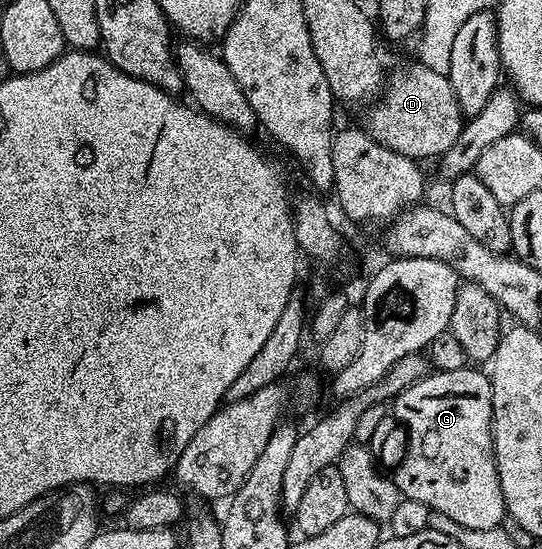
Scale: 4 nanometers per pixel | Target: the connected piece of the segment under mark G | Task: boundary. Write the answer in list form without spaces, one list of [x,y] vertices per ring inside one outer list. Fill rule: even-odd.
[[[468,365],[452,371],[429,373],[421,381],[409,385],[409,389],[405,389],[400,395],[395,396],[393,414],[396,419],[399,419],[407,426],[407,452],[405,453],[405,461],[401,461],[401,465],[394,468],[393,478],[395,484],[399,487],[399,493],[402,498],[421,501],[421,505],[429,505],[432,511],[445,513],[445,517],[453,517],[453,521],[457,521],[457,525],[465,525],[465,529],[493,529],[504,522],[503,519],[507,515],[507,506],[501,493],[501,481],[497,477],[497,461],[495,460],[495,450],[493,449],[493,433],[491,432],[493,393],[491,392],[491,380],[484,372],[482,375],[481,372],[474,371],[474,369],[479,370],[474,366]]]

